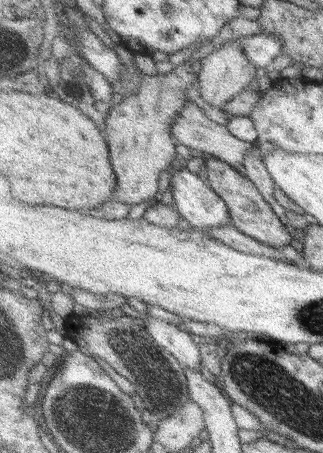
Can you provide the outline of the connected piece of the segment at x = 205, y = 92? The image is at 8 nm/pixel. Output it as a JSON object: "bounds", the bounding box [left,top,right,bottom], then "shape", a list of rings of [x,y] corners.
{"bounds":[198,39,259,109],"shape":[[[239,39],[229,40],[223,47],[218,48],[218,51],[214,50],[198,67],[199,92],[202,98],[221,109],[248,89],[252,82],[257,81],[259,69],[254,62],[250,62]]]}

